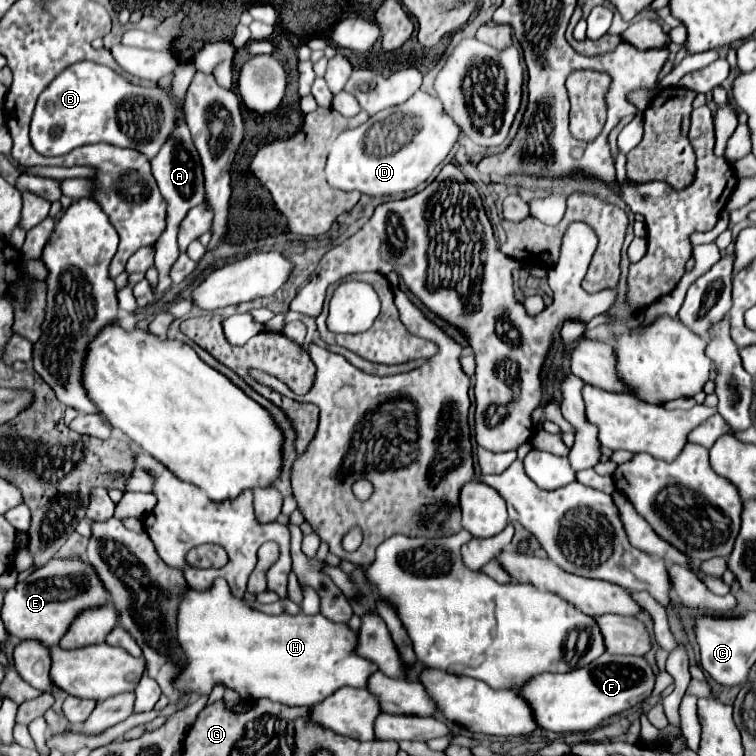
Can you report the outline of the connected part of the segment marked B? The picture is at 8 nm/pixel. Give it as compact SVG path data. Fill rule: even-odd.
M77 62L69 68L65 68L39 96L33 118L31 118L31 146L43 154L43 156L61 156L71 152L73 148L95 144L95 142L107 142L113 146L133 148L143 152L147 158L153 158L159 152L159 146L163 146L163 140L171 134L171 128L175 126L175 106L171 104L169 96L159 86L135 86L127 82L123 76L113 72L107 66L101 66L97 62Z

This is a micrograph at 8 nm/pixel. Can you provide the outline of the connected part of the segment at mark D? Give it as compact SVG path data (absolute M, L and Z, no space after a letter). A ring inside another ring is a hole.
M417 92L407 102L377 112L359 128L341 132L327 158L327 182L375 198L411 192L447 158L459 140L459 132L461 128L443 112L435 96Z

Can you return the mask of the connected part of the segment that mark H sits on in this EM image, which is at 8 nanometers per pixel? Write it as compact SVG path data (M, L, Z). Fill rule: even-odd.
M215 578L211 588L193 590L187 586L187 594L177 608L177 642L187 658L183 672L175 678L175 690L187 696L209 696L215 686L235 690L241 698L269 698L287 706L311 706L331 696L331 692L351 686L365 688L367 676L375 672L375 664L355 656L355 632L347 624L335 624L321 614L281 614L269 616L255 608L249 608L243 600L233 598L229 584L223 578Z

